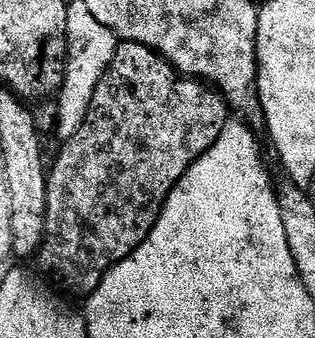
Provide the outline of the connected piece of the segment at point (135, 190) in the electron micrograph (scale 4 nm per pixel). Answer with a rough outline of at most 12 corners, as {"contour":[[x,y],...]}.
{"contour":[[119,43],[48,168],[36,261],[89,298],[226,129]]}

